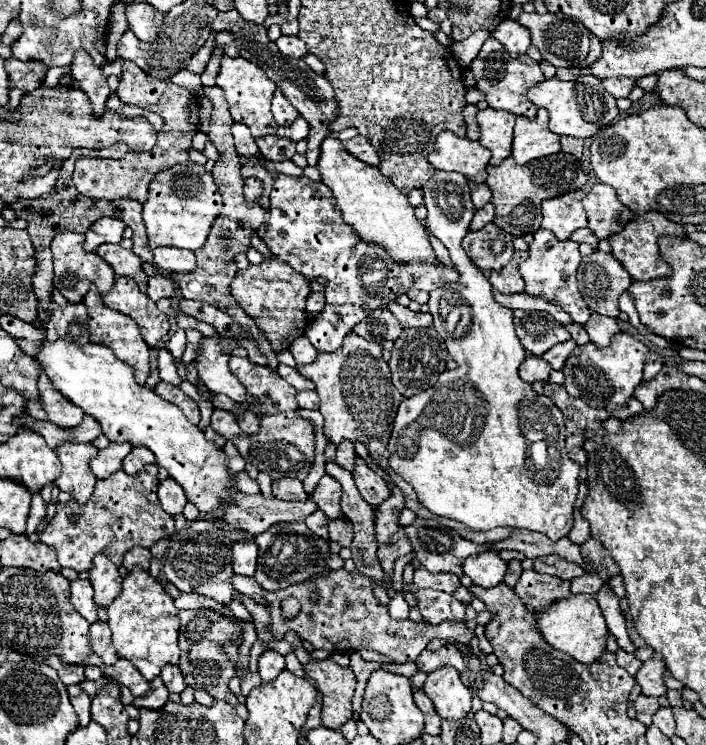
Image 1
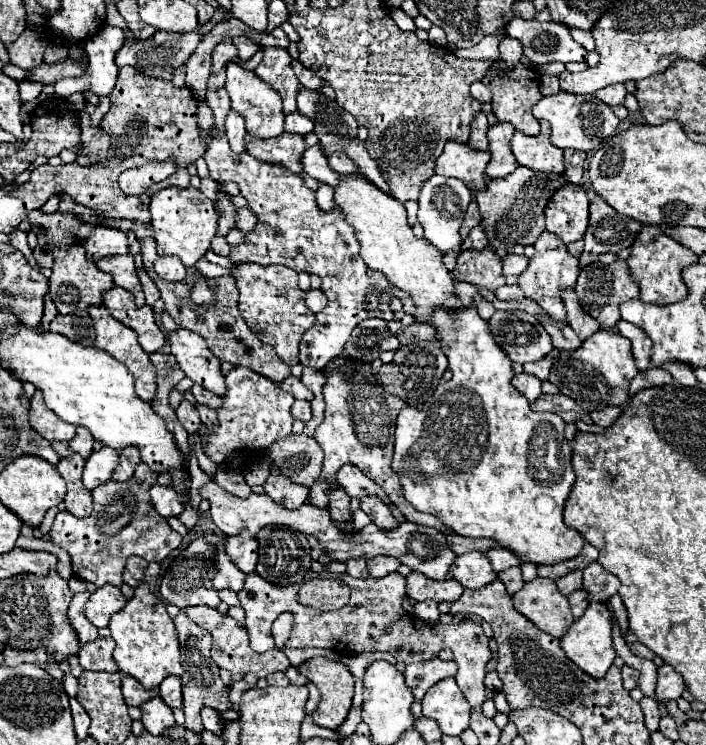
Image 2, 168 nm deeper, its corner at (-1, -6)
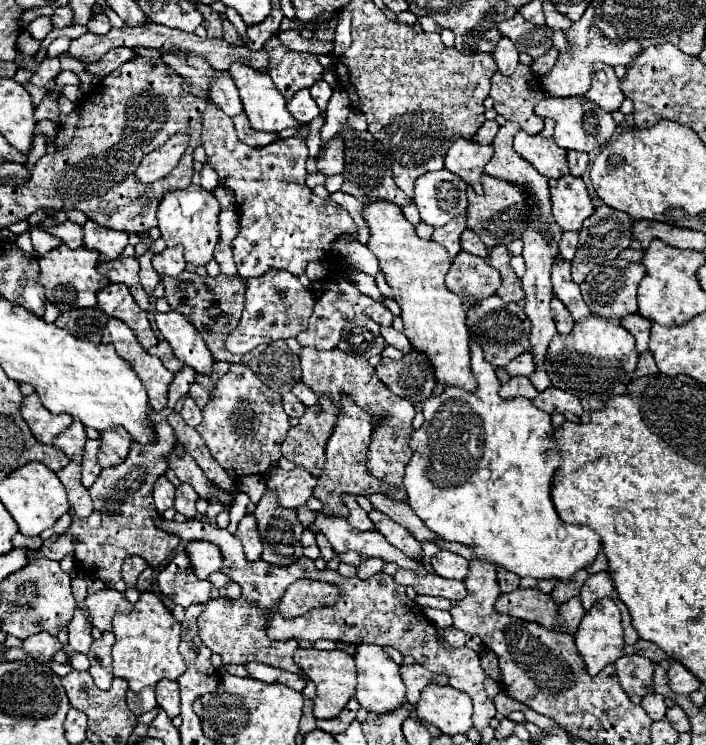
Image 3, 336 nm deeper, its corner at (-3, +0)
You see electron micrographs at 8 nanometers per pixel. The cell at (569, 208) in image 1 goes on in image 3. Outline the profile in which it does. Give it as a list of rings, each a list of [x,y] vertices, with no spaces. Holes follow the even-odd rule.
[[[565,175],[549,181],[553,217],[563,231],[579,231],[583,221],[595,211],[587,185],[581,177]]]

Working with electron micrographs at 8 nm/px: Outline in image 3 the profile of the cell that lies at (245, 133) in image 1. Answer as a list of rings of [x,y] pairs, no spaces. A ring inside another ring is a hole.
[[[223,71],[221,75],[209,77],[209,101],[229,117],[235,117],[239,111],[243,111],[235,81],[227,71]]]

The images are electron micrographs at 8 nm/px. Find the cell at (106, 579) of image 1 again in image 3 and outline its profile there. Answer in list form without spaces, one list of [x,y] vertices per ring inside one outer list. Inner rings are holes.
[[[103,589],[99,593],[87,595],[87,607],[91,611],[91,623],[101,633],[111,631],[111,619],[117,613],[131,613],[133,603],[125,599],[123,593],[115,589]]]

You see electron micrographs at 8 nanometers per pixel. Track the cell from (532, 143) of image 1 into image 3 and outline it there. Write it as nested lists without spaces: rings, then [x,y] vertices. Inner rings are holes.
[[[545,119],[545,129],[539,135],[527,135],[525,131],[519,131],[513,143],[513,149],[547,179],[559,179],[569,173],[567,151],[555,145],[553,129],[555,123]]]

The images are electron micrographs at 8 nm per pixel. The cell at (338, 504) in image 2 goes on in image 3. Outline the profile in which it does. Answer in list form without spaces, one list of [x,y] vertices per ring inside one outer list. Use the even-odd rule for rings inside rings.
[[[343,497],[343,503],[349,507],[349,517],[347,521],[359,529],[359,531],[369,531],[369,529],[375,529],[375,525],[371,523],[371,519],[367,517],[367,513],[357,505],[355,497]]]

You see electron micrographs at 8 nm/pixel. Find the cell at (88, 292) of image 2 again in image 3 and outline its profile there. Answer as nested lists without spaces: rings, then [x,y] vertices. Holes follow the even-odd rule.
[[[61,245],[49,253],[45,253],[39,259],[41,273],[39,273],[39,285],[45,287],[45,297],[49,303],[53,303],[59,311],[67,309],[81,309],[81,307],[95,307],[97,305],[97,291],[107,287],[107,277],[99,277],[97,265],[99,265],[99,253],[87,247],[79,249],[67,249],[67,245]]]

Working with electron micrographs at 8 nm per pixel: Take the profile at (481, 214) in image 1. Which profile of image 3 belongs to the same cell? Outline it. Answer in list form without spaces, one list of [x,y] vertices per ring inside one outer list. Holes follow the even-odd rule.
[[[465,229],[461,233],[461,251],[467,251],[467,253],[471,253],[475,257],[481,257],[481,259],[485,259],[487,253],[489,253],[487,247],[479,241],[479,237],[475,237],[475,233],[471,233],[469,229]]]

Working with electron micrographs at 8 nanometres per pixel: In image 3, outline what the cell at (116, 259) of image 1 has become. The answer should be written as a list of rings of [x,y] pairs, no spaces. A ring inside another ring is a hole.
[[[135,257],[99,263],[97,271],[101,275],[105,275],[111,283],[123,283],[123,285],[127,285],[129,291],[131,291],[131,295],[133,295],[133,299],[137,301],[137,305],[143,311],[149,309],[149,295],[143,291],[141,283],[139,283],[139,261]]]

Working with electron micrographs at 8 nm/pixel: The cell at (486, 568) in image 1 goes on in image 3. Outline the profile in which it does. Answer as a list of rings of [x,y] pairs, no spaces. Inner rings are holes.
[[[439,551],[431,557],[431,567],[437,575],[445,577],[445,579],[465,579],[467,575],[467,559],[449,553],[449,551]]]

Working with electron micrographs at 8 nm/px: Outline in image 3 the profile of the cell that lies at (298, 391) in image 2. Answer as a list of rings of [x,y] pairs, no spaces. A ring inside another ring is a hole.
[[[297,383],[297,385],[291,389],[291,393],[293,393],[305,407],[313,407],[313,405],[317,403],[315,393],[311,393],[311,389],[307,389],[307,385],[303,385],[303,383]]]

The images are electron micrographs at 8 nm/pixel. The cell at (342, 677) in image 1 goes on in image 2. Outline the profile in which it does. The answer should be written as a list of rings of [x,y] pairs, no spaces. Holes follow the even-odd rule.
[[[317,657],[299,665],[299,673],[317,685],[321,705],[313,713],[313,721],[327,729],[337,729],[347,719],[353,699],[355,677],[343,663]]]

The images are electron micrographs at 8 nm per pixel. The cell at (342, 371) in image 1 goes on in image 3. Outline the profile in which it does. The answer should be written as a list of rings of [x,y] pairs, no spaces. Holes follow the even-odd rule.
[[[343,397],[343,409],[339,413],[335,433],[331,435],[331,439],[327,443],[327,463],[325,463],[325,469],[319,477],[317,487],[313,489],[313,497],[323,501],[323,509],[321,509],[323,515],[345,517],[347,507],[337,505],[337,503],[341,503],[343,495],[371,495],[381,489],[383,481],[375,481],[375,477],[371,477],[365,469],[365,463],[367,463],[365,457],[367,457],[367,447],[371,441],[373,425],[375,423],[371,421],[369,413],[365,413],[355,403],[351,403],[349,397]]]

